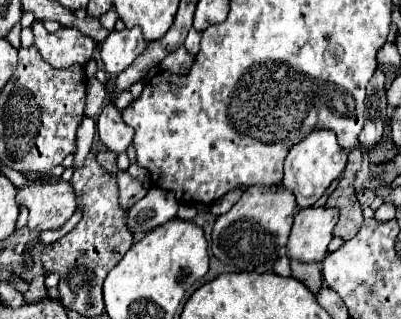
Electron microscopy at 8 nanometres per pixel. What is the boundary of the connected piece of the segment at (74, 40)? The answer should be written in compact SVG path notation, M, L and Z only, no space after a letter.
M35 21L33 33L35 33L35 47L39 49L41 57L57 69L87 63L95 49L95 41L79 33L77 29L61 27L57 33L49 33L43 27L43 23Z

